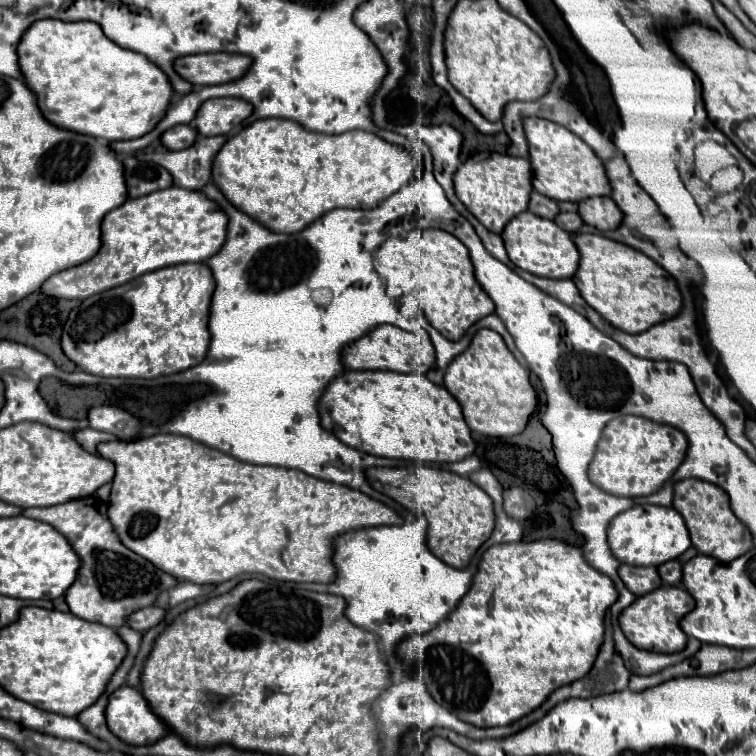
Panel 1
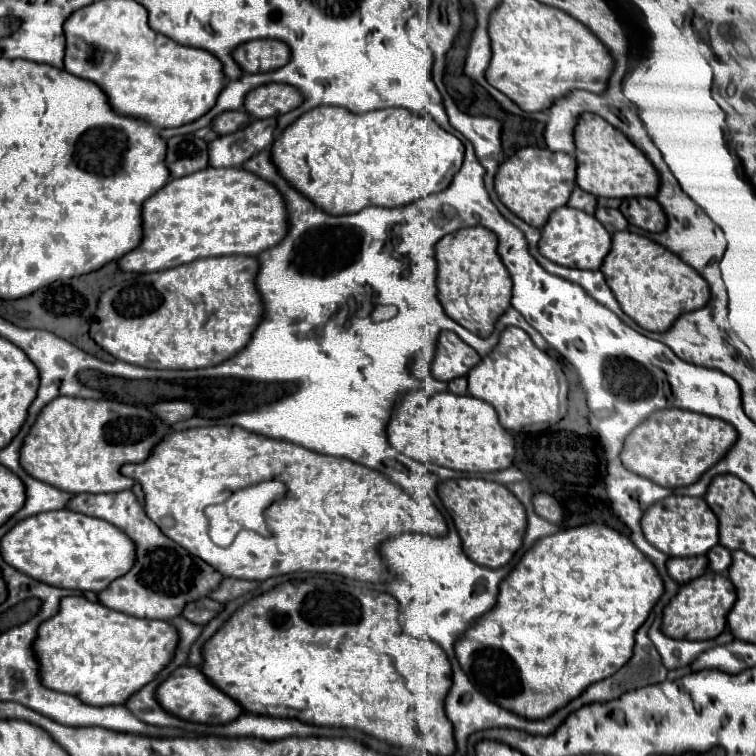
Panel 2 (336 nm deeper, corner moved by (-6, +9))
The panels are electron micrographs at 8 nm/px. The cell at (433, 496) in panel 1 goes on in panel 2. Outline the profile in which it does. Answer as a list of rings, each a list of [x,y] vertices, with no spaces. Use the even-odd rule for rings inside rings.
[[[462,477],[456,479],[456,489],[454,483],[448,481],[438,487],[438,493],[456,525],[456,531],[462,539],[462,549],[474,563],[496,569],[512,559],[524,537],[526,513],[522,503],[504,485],[486,479]],[[452,495],[456,495],[456,501]]]

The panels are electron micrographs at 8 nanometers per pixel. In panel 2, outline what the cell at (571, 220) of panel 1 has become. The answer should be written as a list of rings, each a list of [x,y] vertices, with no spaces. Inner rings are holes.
[[[598,207],[594,213],[596,219],[600,219],[602,227],[606,227],[608,233],[614,231],[622,231],[628,227],[628,221],[622,217],[622,213],[618,209],[610,209],[610,207]]]

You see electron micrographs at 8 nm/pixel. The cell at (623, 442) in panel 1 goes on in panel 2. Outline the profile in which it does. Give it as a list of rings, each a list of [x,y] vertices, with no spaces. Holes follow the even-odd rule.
[[[660,409],[644,419],[624,439],[620,459],[628,471],[646,477],[662,487],[674,489],[696,483],[700,475],[716,461],[720,461],[728,447],[732,447],[732,443],[736,441],[734,437],[734,427],[722,419],[682,409]]]

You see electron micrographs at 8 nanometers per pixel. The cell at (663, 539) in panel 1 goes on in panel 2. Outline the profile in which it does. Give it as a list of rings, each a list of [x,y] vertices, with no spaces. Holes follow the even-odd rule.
[[[670,495],[646,509],[646,515],[642,515],[642,533],[650,545],[670,557],[696,557],[708,553],[718,543],[718,519],[702,497]]]

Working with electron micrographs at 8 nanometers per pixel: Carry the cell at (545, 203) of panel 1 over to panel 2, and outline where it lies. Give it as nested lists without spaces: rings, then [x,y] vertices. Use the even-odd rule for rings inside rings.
[[[574,187],[570,199],[568,199],[568,207],[574,207],[574,209],[582,209],[584,213],[594,213],[596,211],[596,197],[582,191],[580,187]]]

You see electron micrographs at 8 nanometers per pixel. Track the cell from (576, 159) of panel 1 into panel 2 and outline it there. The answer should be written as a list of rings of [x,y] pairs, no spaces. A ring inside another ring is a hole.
[[[582,113],[574,127],[576,145],[576,185],[596,197],[654,197],[658,193],[658,173],[648,157],[632,145],[626,135],[602,121],[594,113]]]

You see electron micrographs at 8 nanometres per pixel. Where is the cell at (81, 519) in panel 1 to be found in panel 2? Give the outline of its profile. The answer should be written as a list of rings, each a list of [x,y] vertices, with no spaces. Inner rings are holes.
[[[128,489],[122,493],[100,493],[100,495],[72,495],[68,509],[84,515],[92,515],[98,519],[104,519],[112,525],[116,525],[120,531],[124,531],[136,545],[136,561],[132,569],[122,575],[120,579],[114,579],[110,587],[98,593],[98,601],[106,605],[108,609],[116,609],[120,613],[132,615],[132,617],[146,617],[146,619],[162,619],[168,621],[182,613],[184,605],[188,601],[196,601],[200,597],[206,597],[208,591],[216,589],[222,581],[222,575],[204,563],[198,557],[190,557],[188,551],[180,549],[172,539],[168,539],[154,521],[148,519],[144,513],[144,507],[136,499],[136,495]]]

